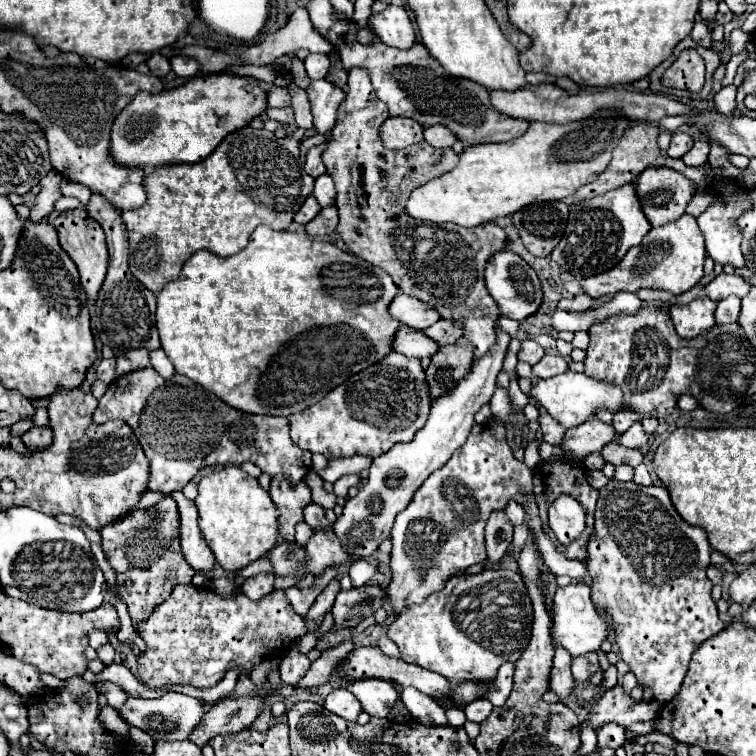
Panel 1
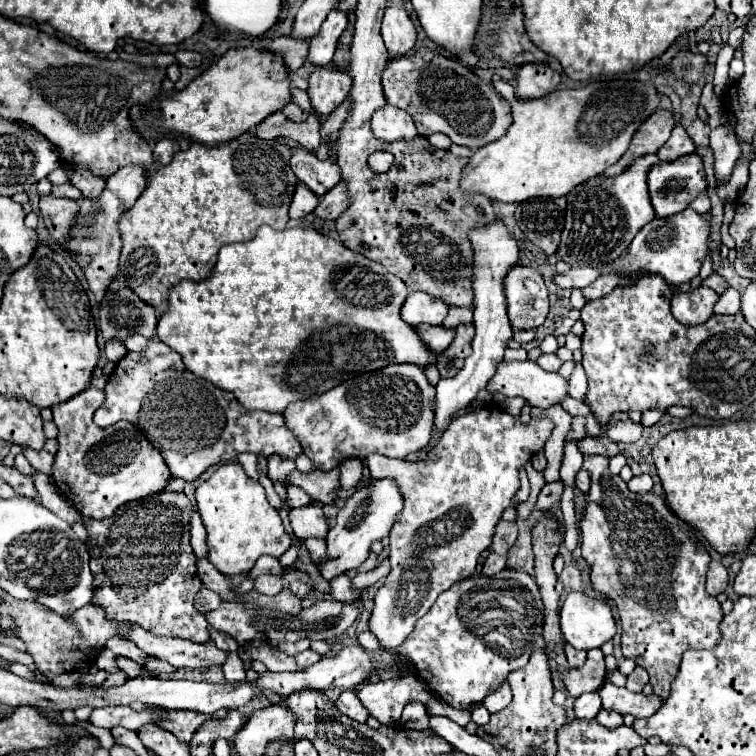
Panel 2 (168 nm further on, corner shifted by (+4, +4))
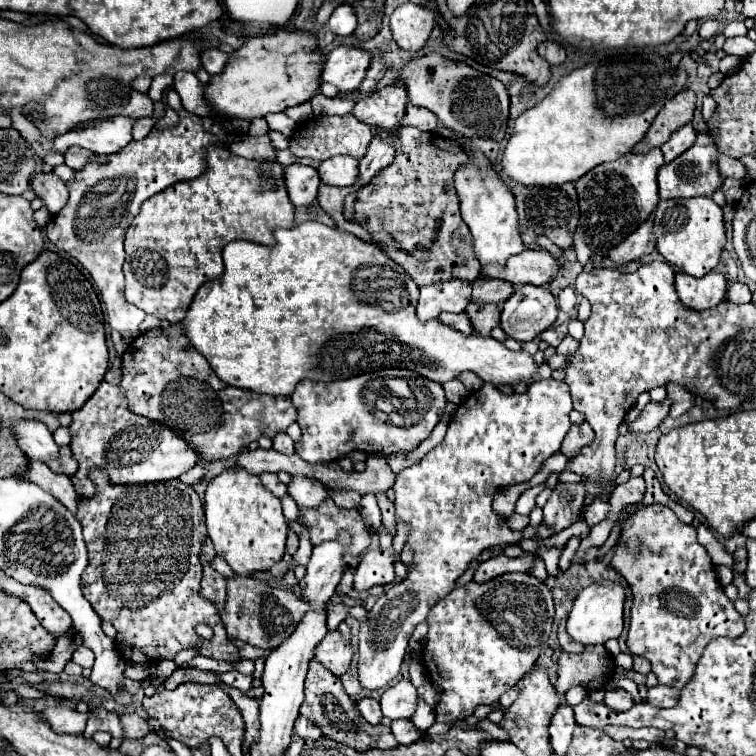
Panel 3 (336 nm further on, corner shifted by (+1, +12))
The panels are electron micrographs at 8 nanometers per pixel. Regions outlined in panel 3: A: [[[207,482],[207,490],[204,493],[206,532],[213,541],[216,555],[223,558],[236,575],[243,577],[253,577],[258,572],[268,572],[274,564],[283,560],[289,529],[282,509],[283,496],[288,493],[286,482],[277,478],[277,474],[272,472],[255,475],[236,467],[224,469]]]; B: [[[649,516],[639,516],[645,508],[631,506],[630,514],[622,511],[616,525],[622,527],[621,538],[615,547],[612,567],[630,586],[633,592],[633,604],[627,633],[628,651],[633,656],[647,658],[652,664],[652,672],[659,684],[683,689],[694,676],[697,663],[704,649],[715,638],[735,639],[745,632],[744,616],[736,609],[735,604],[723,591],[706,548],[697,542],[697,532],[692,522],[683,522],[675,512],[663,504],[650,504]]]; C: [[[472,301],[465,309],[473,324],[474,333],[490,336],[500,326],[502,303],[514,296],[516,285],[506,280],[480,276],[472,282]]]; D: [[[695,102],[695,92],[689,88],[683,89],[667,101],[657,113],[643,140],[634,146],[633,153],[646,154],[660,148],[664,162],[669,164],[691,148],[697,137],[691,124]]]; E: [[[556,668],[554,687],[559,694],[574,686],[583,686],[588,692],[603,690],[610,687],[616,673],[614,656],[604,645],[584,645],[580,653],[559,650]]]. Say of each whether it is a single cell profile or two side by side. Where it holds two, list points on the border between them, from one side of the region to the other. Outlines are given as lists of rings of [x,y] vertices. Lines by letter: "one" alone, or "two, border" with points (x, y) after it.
A: two, border (259, 475), (260, 481), (281, 499)
B: one
C: two, border (472, 302), (493, 302), (500, 306)
D: two, border (690, 123), (681, 125), (660, 147)
E: one

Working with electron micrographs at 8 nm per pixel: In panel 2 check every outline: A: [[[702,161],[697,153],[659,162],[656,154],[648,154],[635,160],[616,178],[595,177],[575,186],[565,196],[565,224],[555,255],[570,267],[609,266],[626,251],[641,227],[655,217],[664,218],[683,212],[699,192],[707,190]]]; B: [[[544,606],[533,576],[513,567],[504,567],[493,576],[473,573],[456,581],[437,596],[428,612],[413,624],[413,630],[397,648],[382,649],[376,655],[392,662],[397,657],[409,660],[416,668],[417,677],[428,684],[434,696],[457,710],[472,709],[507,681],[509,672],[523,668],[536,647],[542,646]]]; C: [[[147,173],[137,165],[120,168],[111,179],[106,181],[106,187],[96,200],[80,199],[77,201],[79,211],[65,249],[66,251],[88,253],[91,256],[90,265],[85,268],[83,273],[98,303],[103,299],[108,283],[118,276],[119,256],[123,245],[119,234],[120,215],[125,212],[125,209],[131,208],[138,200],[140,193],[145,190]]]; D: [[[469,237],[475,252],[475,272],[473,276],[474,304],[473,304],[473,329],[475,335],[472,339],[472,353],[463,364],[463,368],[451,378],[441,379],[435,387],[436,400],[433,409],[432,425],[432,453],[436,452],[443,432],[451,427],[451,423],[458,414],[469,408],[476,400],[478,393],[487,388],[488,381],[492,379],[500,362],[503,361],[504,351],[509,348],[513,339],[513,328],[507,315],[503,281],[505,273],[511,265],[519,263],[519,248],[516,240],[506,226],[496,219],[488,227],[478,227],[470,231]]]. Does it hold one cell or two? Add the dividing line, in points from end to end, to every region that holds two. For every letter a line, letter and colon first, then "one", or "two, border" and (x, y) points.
A: two, border (657, 162), (648, 170), (646, 175), (649, 200), (655, 216)
B: one
C: one
D: one

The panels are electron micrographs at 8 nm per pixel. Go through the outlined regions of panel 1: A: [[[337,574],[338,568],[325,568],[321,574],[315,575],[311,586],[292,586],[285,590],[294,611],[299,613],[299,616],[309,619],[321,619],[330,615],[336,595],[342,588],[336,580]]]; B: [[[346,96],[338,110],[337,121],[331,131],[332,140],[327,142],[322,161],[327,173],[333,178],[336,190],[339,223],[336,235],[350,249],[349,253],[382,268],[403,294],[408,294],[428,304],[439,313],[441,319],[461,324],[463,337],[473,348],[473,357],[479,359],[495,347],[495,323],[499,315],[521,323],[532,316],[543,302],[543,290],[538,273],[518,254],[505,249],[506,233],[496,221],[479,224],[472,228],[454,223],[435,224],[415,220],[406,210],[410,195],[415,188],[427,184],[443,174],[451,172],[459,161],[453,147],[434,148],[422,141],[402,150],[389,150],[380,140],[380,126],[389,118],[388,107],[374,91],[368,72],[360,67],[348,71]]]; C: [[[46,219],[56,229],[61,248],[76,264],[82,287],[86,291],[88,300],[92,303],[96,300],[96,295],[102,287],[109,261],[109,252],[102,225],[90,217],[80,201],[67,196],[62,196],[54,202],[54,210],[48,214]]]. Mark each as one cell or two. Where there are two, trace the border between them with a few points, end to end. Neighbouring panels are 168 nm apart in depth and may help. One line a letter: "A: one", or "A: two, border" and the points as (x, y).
A: two, border (335, 579), (332, 579), (316, 596), (306, 613), (307, 616)
B: two, border (504, 249), (496, 251), (487, 260), (483, 272), (484, 286), (494, 300), (499, 314)
C: two, border (81, 206), (64, 210), (54, 209)

